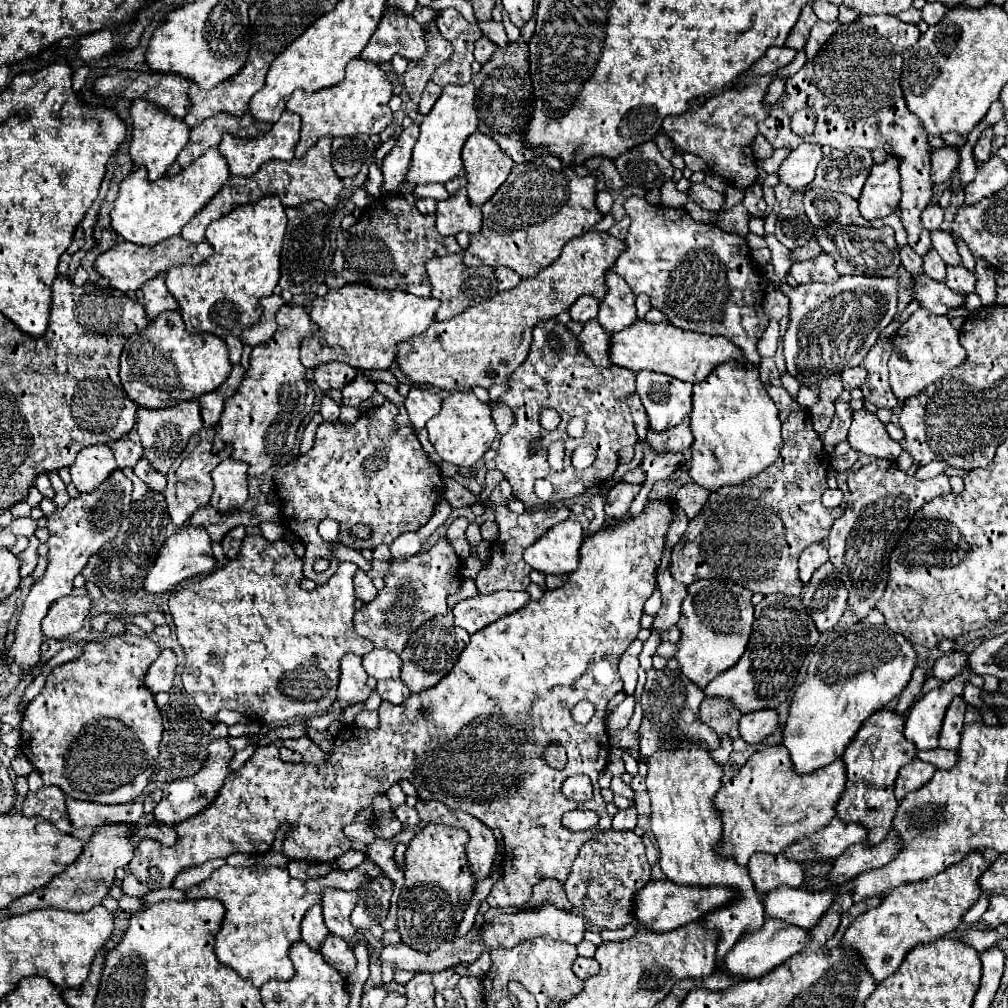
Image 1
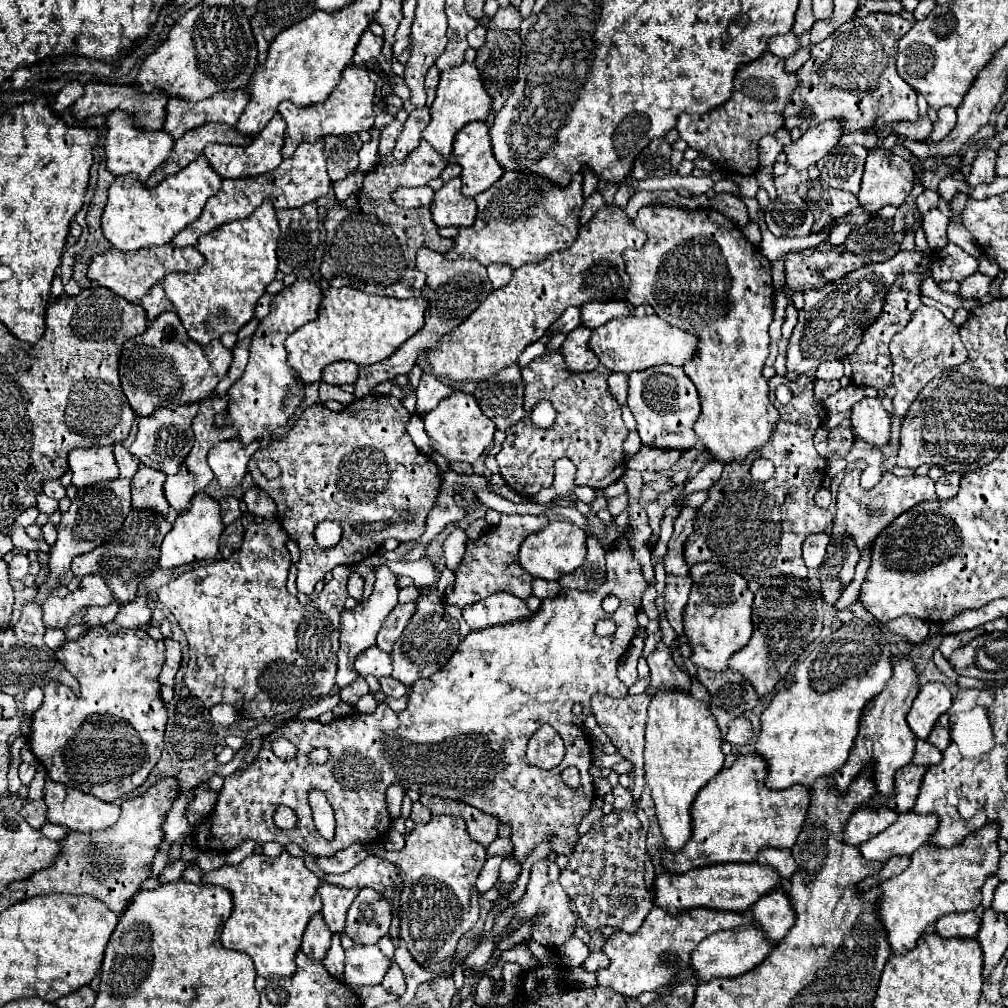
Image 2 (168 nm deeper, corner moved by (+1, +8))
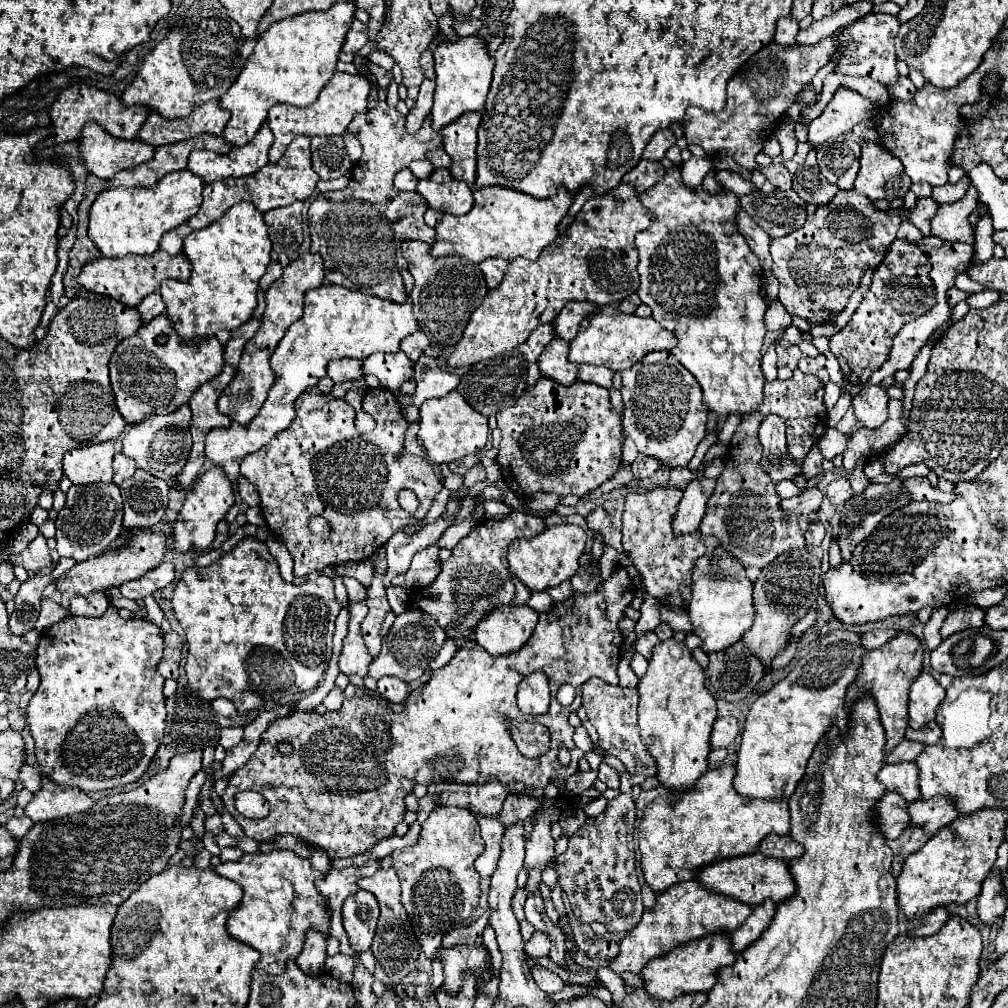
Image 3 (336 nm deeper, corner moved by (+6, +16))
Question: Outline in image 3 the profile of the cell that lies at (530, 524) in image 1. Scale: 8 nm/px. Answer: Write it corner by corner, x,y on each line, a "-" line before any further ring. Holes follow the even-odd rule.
512,512
504,520
486,520
478,528
474,528
464,540
456,544
452,556
442,562
438,578
418,590
412,588
408,606
422,610
424,614
436,618
438,626
444,630
448,638
468,640
470,632
478,626
478,622
498,606
524,606
530,598
528,588
518,582
516,576
508,572
506,548
516,538
532,538
538,532
544,532
546,524
542,518
526,512

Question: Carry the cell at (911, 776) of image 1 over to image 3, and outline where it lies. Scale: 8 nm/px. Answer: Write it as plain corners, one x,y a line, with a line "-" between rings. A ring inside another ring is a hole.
916,762
904,764
884,764
878,772
878,782
882,782
888,790
902,794
908,802
920,800
920,786
918,786
918,766

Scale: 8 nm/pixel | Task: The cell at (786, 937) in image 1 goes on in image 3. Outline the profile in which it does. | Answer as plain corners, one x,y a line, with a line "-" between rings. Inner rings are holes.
712,934
704,940
692,940
688,944
676,946
674,950
652,958
640,978
644,980
644,990
648,996
656,1000
674,1000
688,992
708,992
718,978
718,970
722,966
730,966
734,962
734,954
730,950
730,936
726,934

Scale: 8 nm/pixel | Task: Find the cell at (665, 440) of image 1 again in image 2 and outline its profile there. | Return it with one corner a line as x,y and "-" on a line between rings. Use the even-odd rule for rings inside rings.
643,446
635,456
627,460
627,468
631,470
651,470
651,472
665,472
669,470
677,458
681,456
681,450
677,448
653,448
653,446

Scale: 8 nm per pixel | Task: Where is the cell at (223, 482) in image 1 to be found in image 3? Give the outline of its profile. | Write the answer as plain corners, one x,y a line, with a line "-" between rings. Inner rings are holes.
320,286
308,290
304,296
302,318
288,328
270,358
270,368
274,370
276,382
268,390
268,398
262,404
258,416
254,416
252,422
246,426
232,422
228,428
208,432
206,456
212,458
214,464
220,464
230,476
230,480
236,482
240,478
240,460
246,454
252,454
264,444
268,444
276,432
290,426
296,416
296,398
308,388
316,386
318,380
326,376
328,362
340,358
364,360
374,352
398,352
402,338
414,334
416,330
418,324
408,302
392,304
390,300
366,296
362,292
354,292
342,286

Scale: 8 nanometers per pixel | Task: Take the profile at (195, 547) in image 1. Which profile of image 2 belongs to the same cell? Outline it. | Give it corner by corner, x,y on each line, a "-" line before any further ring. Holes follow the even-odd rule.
201,492
201,496
193,496
191,508
183,512
175,522
169,534
161,544
161,558
159,568
177,568
183,564
191,564
205,558
217,558
219,554
219,536
223,532
219,504

